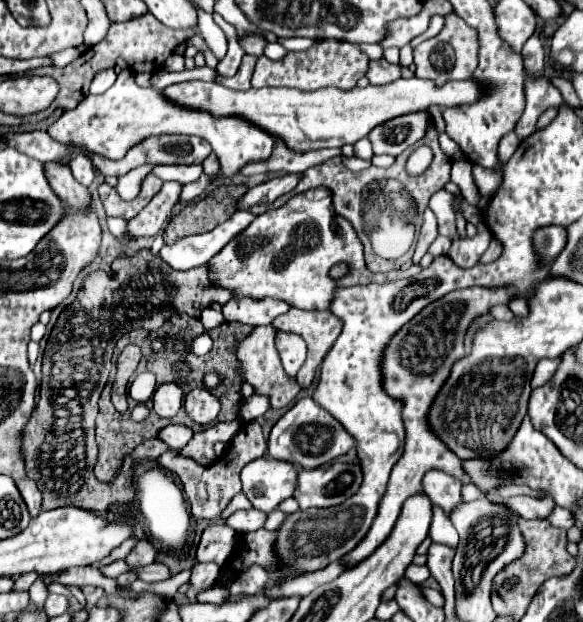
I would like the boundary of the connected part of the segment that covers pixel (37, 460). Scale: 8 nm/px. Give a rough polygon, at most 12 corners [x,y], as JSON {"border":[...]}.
{"border":[[141,249],[89,273],[43,353],[23,431],[43,509],[133,499],[95,479],[95,415],[117,339],[235,291]]}

